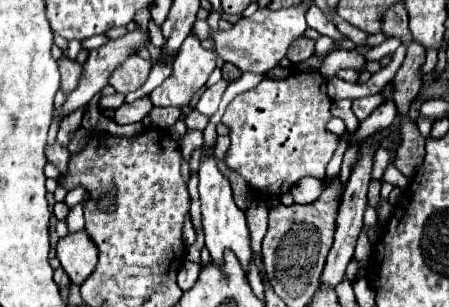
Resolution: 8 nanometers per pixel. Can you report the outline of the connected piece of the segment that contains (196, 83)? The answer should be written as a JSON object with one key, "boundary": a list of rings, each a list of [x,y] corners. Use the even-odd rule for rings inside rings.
{"boundary":[[[195,37],[183,41],[177,59],[173,61],[173,75],[149,93],[153,107],[185,107],[191,95],[201,89],[215,69],[215,53],[203,49]]]}

